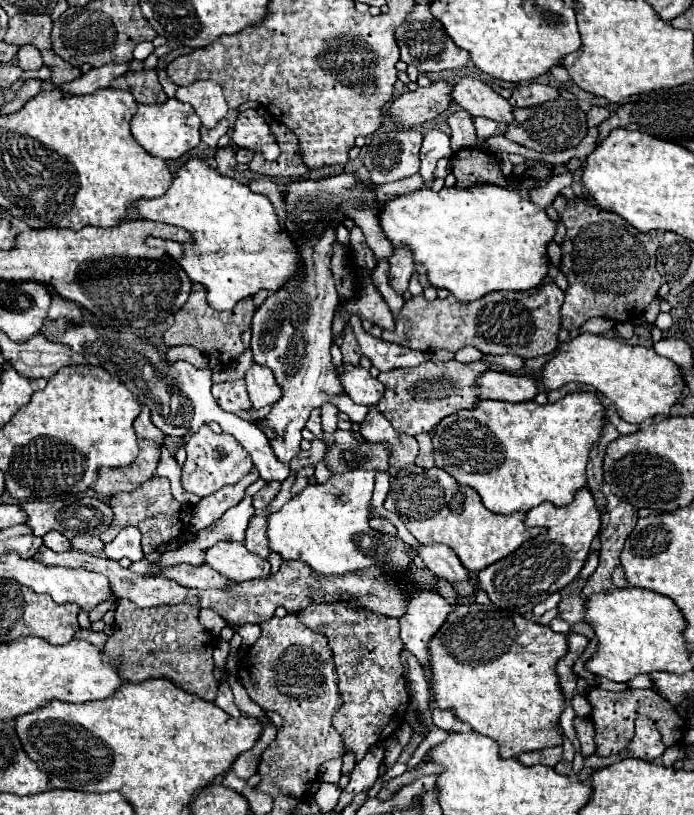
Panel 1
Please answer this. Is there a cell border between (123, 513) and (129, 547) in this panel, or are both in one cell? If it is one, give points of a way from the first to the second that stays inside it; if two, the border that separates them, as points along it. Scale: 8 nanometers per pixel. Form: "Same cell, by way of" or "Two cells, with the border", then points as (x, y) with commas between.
Two cells, with the border (105, 543), (112, 542), (122, 528), (135, 526), (141, 532), (141, 545), (145, 555)

